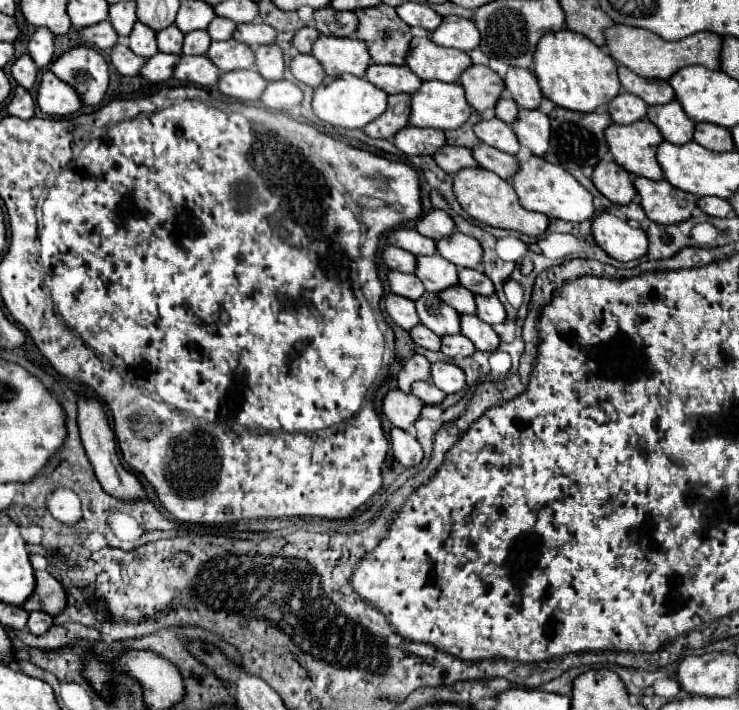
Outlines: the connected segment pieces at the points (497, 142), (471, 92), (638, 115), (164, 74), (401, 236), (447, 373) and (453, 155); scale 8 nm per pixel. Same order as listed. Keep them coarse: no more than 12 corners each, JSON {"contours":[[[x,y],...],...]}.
{"contours":[[[500,119],[474,125],[476,137],[516,155],[520,143],[512,127]],[[486,65],[460,77],[476,111],[494,107],[504,93],[502,77]],[[624,91],[608,103],[620,125],[644,119],[648,105]],[[156,53],[146,61],[140,75],[152,83],[172,77],[182,55]],[[416,229],[390,233],[388,243],[414,255],[436,255],[436,241]],[[434,363],[432,379],[444,393],[466,387],[464,371],[454,363]],[[444,145],[434,159],[446,173],[476,167],[472,149]]]}

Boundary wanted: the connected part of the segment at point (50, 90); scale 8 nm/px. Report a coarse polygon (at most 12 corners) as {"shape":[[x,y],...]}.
{"shape":[[50,69],[38,89],[46,115],[66,117],[84,103]]}

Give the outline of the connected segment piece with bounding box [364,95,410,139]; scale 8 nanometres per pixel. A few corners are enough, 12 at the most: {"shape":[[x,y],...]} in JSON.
{"shape":[[390,95],[386,113],[368,123],[370,137],[392,139],[408,125],[410,95]]}

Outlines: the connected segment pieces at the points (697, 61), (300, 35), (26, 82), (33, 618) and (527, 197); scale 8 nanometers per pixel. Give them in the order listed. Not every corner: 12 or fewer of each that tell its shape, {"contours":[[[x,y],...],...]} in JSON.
{"contours":[[[640,27],[604,31],[612,59],[646,79],[720,69],[722,37],[664,41]],[[302,27],[294,35],[294,47],[310,53],[320,33],[316,27]],[[22,55],[12,65],[18,85],[30,89],[38,69],[32,57]],[[32,611],[28,629],[44,635],[54,623],[54,617],[44,611]],[[532,155],[512,185],[522,207],[564,221],[594,197],[560,165]]]}

